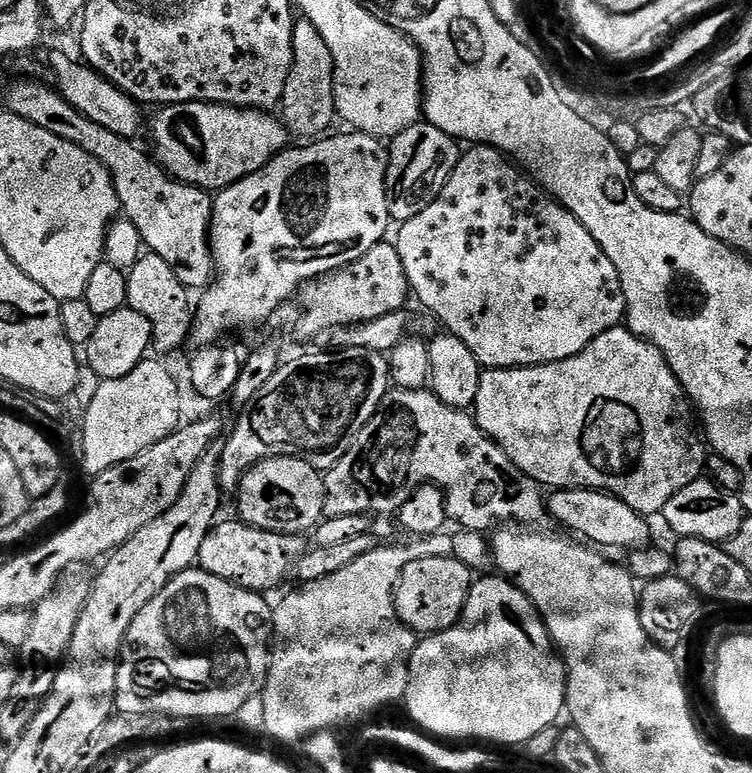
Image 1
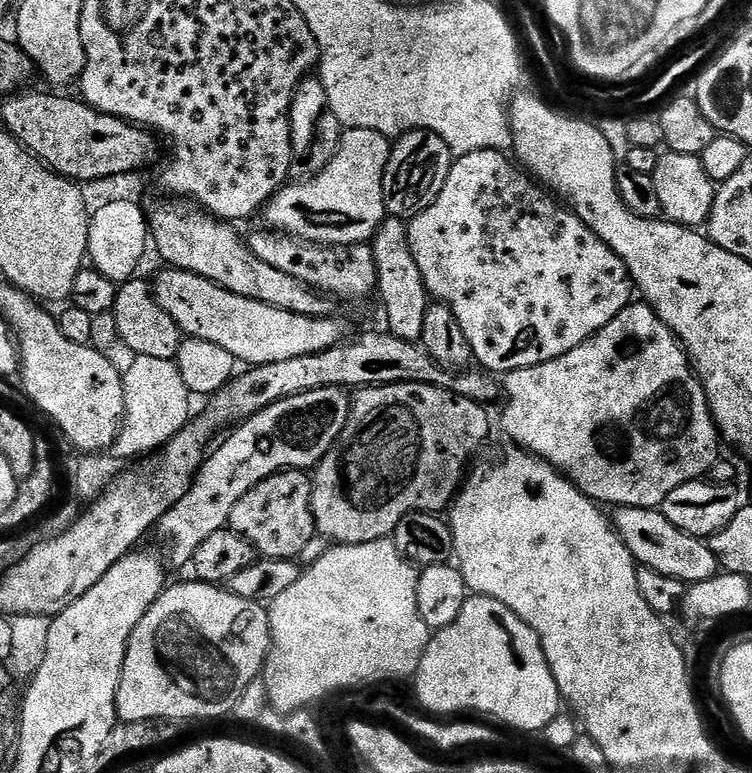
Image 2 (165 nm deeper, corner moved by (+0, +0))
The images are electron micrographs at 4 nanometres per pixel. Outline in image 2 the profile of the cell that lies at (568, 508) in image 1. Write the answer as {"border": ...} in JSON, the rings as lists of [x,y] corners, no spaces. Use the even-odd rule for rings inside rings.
{"border":[[[617,507],[615,512],[615,530],[626,542],[639,567],[658,570],[658,574],[666,574],[666,578],[678,578],[686,586],[706,582],[721,571],[720,563],[714,558],[714,550],[710,550],[707,539],[686,534],[686,530],[678,530],[678,526],[674,526],[674,522],[670,522],[663,511]]]}

